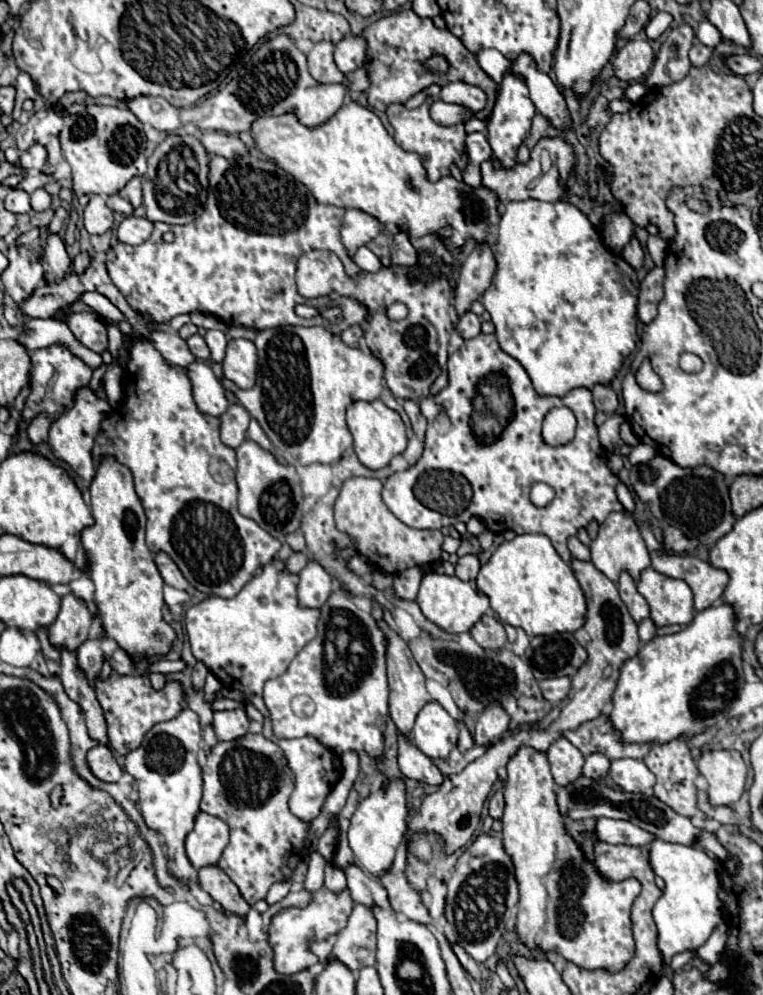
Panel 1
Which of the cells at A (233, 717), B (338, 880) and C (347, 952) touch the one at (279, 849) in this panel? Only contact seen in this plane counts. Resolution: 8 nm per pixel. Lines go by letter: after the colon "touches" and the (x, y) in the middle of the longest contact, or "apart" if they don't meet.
A: touches (234, 738)
B: apart
C: apart

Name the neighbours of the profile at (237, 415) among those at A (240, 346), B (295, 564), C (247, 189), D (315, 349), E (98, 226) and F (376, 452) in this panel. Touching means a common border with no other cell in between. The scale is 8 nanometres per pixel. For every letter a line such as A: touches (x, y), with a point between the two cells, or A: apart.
A: apart
B: apart
C: apart
D: touches (245, 409)
E: apart
F: apart

